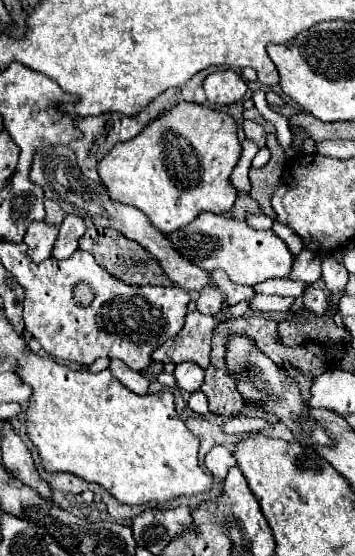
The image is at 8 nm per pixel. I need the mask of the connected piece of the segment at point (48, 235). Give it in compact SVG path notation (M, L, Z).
M46 220L32 222L32 226L28 226L24 244L28 246L28 254L34 262L42 262L44 258L50 258L52 246L56 242L56 234L58 234L58 224Z

